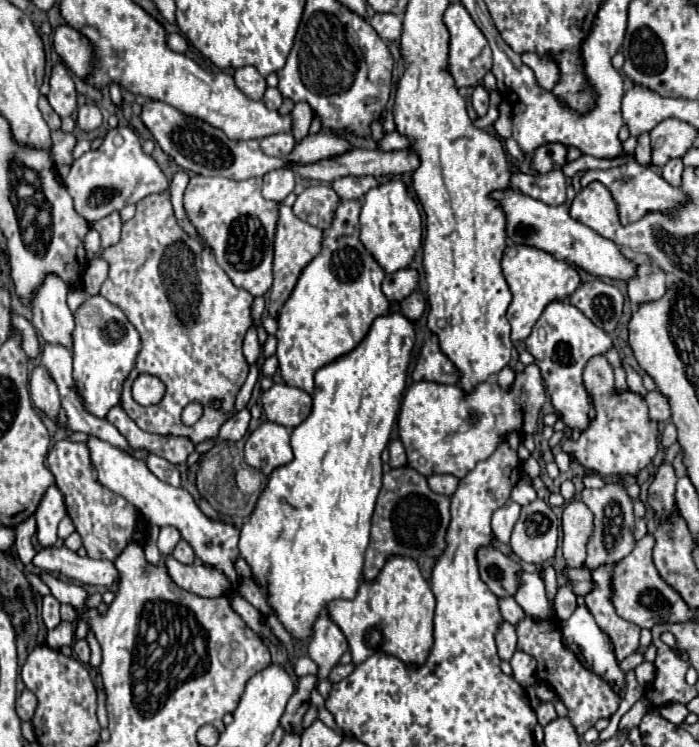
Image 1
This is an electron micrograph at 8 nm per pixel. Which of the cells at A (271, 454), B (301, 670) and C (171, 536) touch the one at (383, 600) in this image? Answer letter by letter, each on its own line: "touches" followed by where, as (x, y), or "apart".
A: apart
B: apart
C: apart

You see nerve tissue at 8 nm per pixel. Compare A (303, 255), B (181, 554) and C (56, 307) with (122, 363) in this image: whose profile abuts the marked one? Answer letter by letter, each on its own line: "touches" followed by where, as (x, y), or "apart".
A: apart
B: apart
C: touches (72, 331)

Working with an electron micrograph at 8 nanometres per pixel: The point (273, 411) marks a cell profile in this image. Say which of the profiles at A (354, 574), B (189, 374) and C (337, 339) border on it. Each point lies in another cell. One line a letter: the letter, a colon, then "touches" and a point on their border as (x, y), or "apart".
A: touches (307, 415)
B: apart
C: touches (296, 387)

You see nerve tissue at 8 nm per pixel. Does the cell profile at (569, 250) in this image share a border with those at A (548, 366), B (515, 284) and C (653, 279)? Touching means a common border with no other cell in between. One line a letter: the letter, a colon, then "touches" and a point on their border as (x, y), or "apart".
A: apart
B: touches (545, 252)
C: touches (635, 272)

